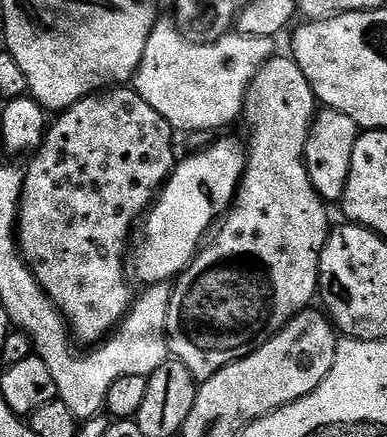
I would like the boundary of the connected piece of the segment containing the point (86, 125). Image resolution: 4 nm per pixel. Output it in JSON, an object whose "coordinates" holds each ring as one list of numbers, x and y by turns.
{"coordinates":[[114,87,109,91,94,93,90,97,80,99,70,109,57,114,58,122,51,124,46,130,46,137,42,140,42,146,33,154,34,162,30,166,25,166,24,178,22,181,22,202,18,204,18,227,16,236,18,248,22,258,26,261,27,267,32,271,32,275,40,283,40,287,45,291,50,302,57,307,62,316,66,318,69,332,73,334,79,342,83,341,83,346,93,347,106,340,111,333,117,330,118,326,126,320,131,305,136,300,136,292,130,286,131,278,128,276,128,246,131,244,130,232,143,220,144,214,154,203,154,198,166,184,170,174,173,173,176,164,174,157,174,137,175,130,171,129,169,123,162,118,160,111,155,111,153,107,148,107,144,99,135,93,130,87]]}

